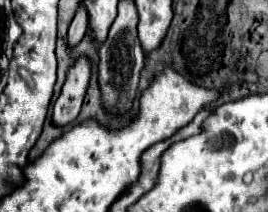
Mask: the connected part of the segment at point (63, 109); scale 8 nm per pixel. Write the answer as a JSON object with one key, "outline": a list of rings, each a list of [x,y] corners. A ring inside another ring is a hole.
{"outline":[[[85,57],[77,59],[67,75],[63,91],[53,107],[53,121],[59,127],[73,123],[81,111],[81,103],[89,85],[89,61]]]}

